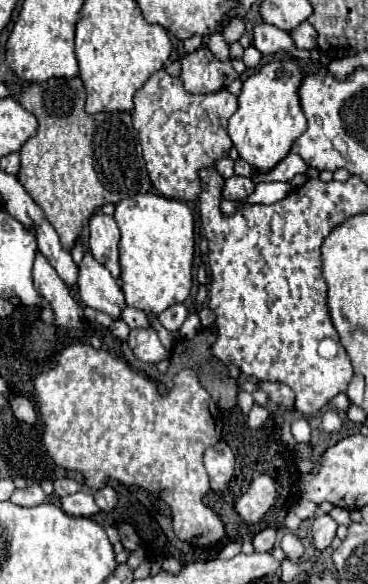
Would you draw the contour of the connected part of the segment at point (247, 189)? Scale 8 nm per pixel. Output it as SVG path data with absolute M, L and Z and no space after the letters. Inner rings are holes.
M231 176L225 184L223 184L223 192L221 196L225 200L243 200L253 192L253 180L251 178L243 178L243 176Z

